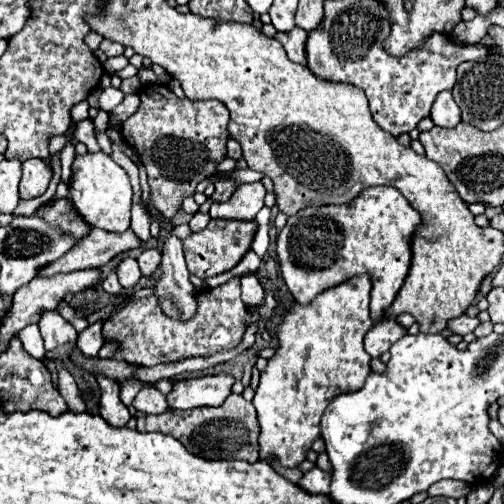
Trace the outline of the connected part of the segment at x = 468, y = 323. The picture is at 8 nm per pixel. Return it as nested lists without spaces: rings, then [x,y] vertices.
[[[458,316],[458,318],[454,318],[450,324],[448,324],[448,330],[452,332],[452,334],[460,334],[460,336],[464,336],[464,334],[468,334],[468,332],[474,332],[474,328],[480,324],[480,320],[478,318],[470,318],[470,316]]]

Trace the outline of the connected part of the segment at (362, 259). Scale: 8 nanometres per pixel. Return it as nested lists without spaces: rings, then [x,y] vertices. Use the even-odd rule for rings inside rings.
[[[388,186],[366,188],[356,200],[342,206],[308,206],[290,216],[278,232],[276,258],[280,274],[294,300],[308,304],[326,288],[368,272],[374,284],[370,314],[372,320],[380,320],[404,284],[412,258],[412,236],[420,224],[420,214],[396,188]]]

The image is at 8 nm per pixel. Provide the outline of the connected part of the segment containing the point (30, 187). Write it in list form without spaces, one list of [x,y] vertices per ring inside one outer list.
[[[38,158],[26,160],[22,168],[24,172],[20,180],[20,198],[28,200],[28,198],[42,196],[52,180],[52,170],[46,166],[44,160],[38,160]]]

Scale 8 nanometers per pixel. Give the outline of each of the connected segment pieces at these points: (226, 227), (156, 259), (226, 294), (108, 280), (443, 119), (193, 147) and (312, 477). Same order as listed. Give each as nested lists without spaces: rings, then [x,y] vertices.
[[[210,220],[208,226],[200,232],[192,232],[184,240],[184,256],[190,274],[196,274],[200,278],[210,278],[216,274],[222,274],[230,268],[234,268],[242,256],[252,248],[252,240],[258,232],[258,224],[254,220],[250,222],[238,222],[238,220]]]
[[[156,248],[152,250],[144,250],[140,256],[138,256],[138,266],[140,266],[140,274],[142,276],[152,276],[154,270],[158,268],[160,264],[160,252]]]
[[[232,278],[218,288],[200,290],[196,294],[196,304],[196,316],[192,316],[192,320],[178,322],[162,312],[158,296],[134,298],[104,322],[102,334],[104,338],[120,342],[116,360],[124,360],[134,366],[156,366],[192,356],[210,356],[238,346],[242,334],[246,332],[246,304],[240,300],[240,278]]]
[[[110,272],[110,274],[104,278],[104,282],[102,282],[102,290],[108,292],[108,294],[112,294],[112,296],[122,292],[122,286],[120,286],[120,282],[118,282],[118,278],[116,278],[116,272]]]
[[[444,90],[438,94],[438,98],[434,100],[432,104],[432,112],[430,112],[430,118],[436,126],[442,126],[442,128],[454,128],[460,120],[460,110],[452,98],[452,92]]]
[[[164,84],[142,86],[138,96],[140,96],[138,112],[122,124],[122,138],[138,152],[138,158],[142,160],[148,172],[148,184],[152,188],[152,204],[160,208],[160,212],[166,218],[172,218],[180,210],[182,198],[192,196],[196,184],[210,178],[216,172],[216,164],[226,158],[226,142],[228,142],[226,124],[230,120],[230,114],[220,100],[202,100],[202,102],[198,100],[192,102],[188,98],[180,100]]]
[[[314,466],[312,470],[302,474],[298,486],[304,488],[308,494],[326,494],[330,490],[330,474]]]

